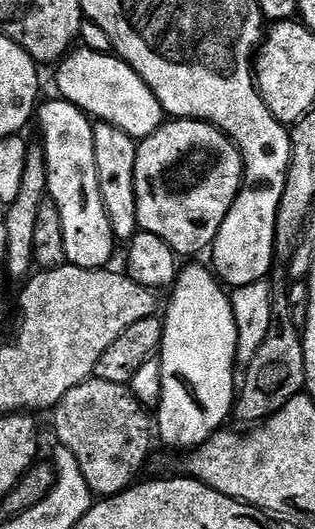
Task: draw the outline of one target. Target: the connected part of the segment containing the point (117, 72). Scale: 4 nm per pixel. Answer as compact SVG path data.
M80 49L66 54L56 67L57 90L61 93L58 95L94 119L118 126L134 140L154 134L163 124L163 111L149 85L126 62L112 53L101 54L98 50Z

